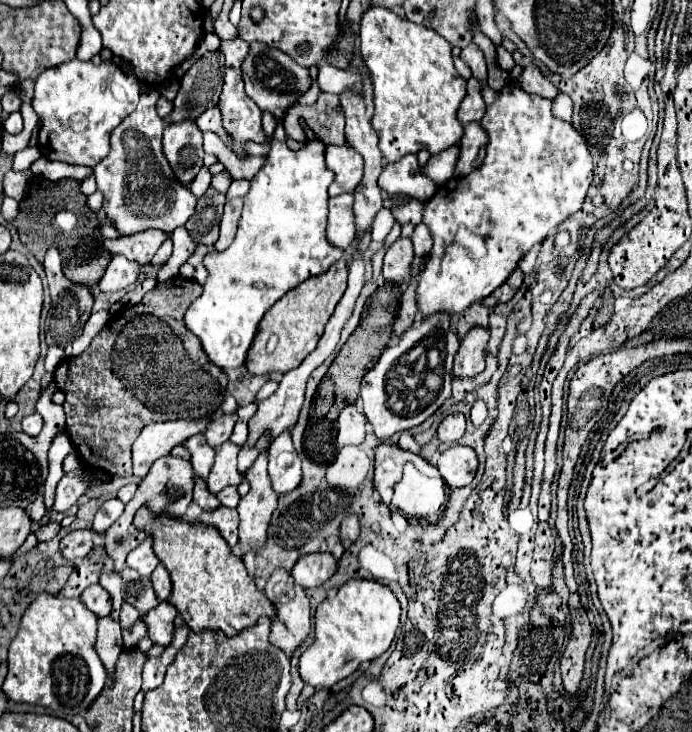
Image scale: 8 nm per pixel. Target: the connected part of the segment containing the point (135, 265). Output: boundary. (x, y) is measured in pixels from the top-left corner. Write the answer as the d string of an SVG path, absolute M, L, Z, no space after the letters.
M113 256L109 266L107 266L107 270L105 270L105 276L97 284L97 288L103 290L103 292L125 290L127 286L137 282L139 274L141 274L139 262L127 260L125 256Z

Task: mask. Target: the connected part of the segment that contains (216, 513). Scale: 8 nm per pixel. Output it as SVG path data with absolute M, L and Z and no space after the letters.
M215 508L209 512L203 512L199 518L203 524L211 524L215 526L221 536L227 540L227 544L233 548L237 544L237 526L239 526L239 514L235 512L235 508Z

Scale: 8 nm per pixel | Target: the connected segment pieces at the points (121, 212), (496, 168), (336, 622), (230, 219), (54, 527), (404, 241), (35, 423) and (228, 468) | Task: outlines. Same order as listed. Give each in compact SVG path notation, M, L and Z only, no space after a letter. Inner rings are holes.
M151 90L149 94L141 94L141 100L135 108L133 114L129 114L123 124L119 124L113 132L111 132L111 152L105 160L101 160L93 172L97 178L97 190L103 194L103 210L107 214L107 218L111 220L111 224L115 226L117 232L141 232L147 228L157 228L157 230L175 230L177 226L183 226L193 210L195 210L195 202L197 198L191 194L191 190L183 184L179 184L179 180L175 180L175 174L171 172L171 166L167 164L167 158L163 156L163 120L159 118L157 110L155 110L155 102L159 98L157 90Z
M507 80L497 100L487 106L487 112L479 122L489 136L483 164L465 178L451 178L447 184L441 184L439 192L435 192L435 196L425 204L423 224L431 232L433 248L419 274L417 304L421 316L431 316L435 312L449 312L455 316L467 306L487 298L509 278L509 274L517 268L517 262L533 248L535 242L543 242L553 228L581 208L593 180L593 158L585 138L573 128L571 122L555 118L551 104L553 100L531 96L523 92L515 80ZM461 224L467 226L471 234L481 238L481 244L485 244L483 256L477 258L471 248L465 248L455 240Z
M365 578L347 580L337 594L317 606L313 640L299 658L301 678L315 688L329 688L353 674L361 662L379 658L395 638L399 614L399 600L385 584Z
M243 198L227 200L225 212L223 212L223 218L221 218L221 234L219 234L219 240L215 244L215 250L223 252L233 242L235 232L237 232L237 222L239 222L239 216L241 216L241 208L243 208Z
M49 522L49 524L45 524L45 526L39 526L39 528L35 530L35 536L37 536L39 542L47 542L47 540L53 540L59 530L61 530L61 526L59 526L57 522Z
M399 236L385 252L383 260L383 276L389 282L403 284L407 278L411 278L411 260L413 260L413 242L411 238Z
M37 412L23 418L23 432L27 432L29 436L37 436L41 428L43 428L43 418Z
M227 442L221 444L217 448L217 456L215 456L215 464L213 470L207 478L207 488L217 494L219 490L223 490L225 486L231 486L235 480L243 480L241 472L237 470L237 454L239 454L241 446Z

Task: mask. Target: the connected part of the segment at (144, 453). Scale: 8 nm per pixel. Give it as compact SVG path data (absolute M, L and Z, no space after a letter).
M205 418L195 422L177 420L177 422L159 422L145 426L132 446L133 474L143 478L149 472L153 460L167 456L177 444L183 444L189 436L205 432L207 422L209 420Z

